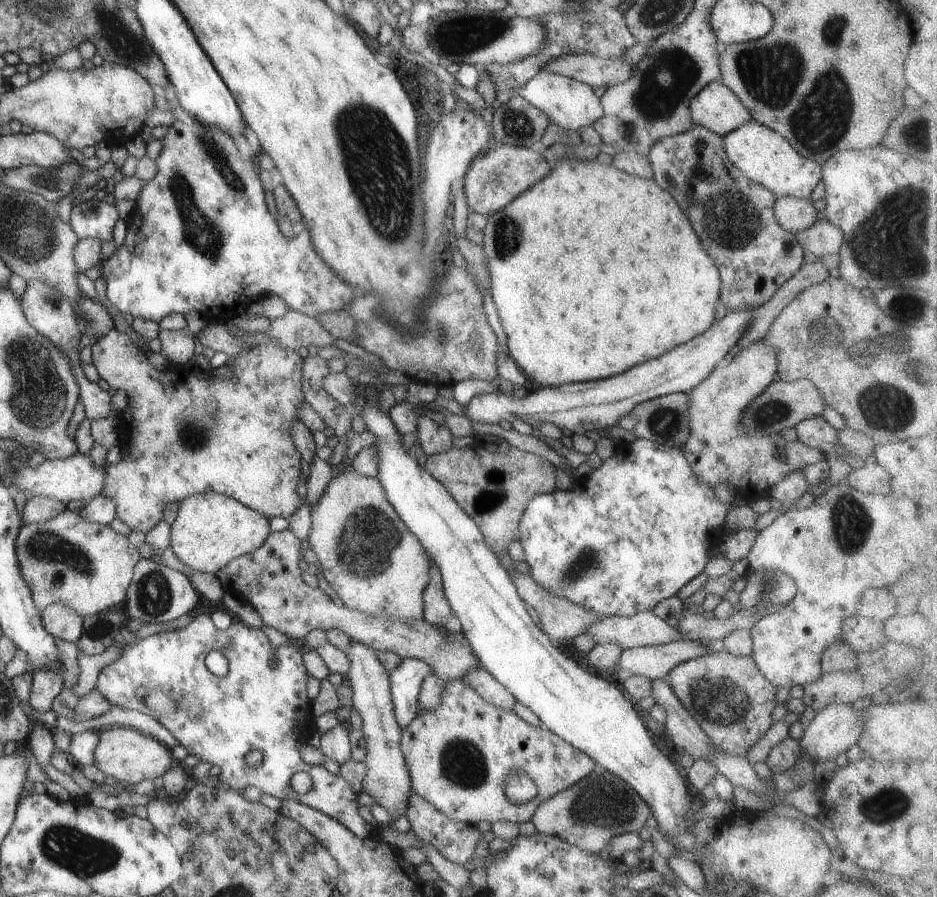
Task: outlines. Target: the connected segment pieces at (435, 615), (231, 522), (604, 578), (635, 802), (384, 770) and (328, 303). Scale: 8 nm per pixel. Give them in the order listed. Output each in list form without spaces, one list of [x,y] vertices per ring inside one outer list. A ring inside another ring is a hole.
[[[429,558],[429,584],[423,590],[423,619],[431,626],[450,627],[455,626],[455,616],[445,598],[442,582],[437,570],[437,566],[433,564],[433,560]]]
[[[205,491],[192,494],[178,503],[175,520],[170,524],[169,546],[172,556],[181,560],[181,564],[189,566],[195,572],[215,574],[219,568],[223,568],[231,559],[255,550],[269,534],[269,519],[261,516],[259,512],[239,504],[236,500],[222,494]]]
[[[635,439],[629,444],[625,452],[617,452],[615,456],[604,460],[602,464],[589,474],[580,479],[575,479],[572,487],[567,491],[555,489],[547,494],[537,494],[527,502],[525,512],[519,518],[519,538],[521,548],[524,553],[525,564],[528,566],[528,572],[531,573],[531,580],[547,590],[547,594],[569,600],[571,604],[577,604],[581,608],[593,610],[595,614],[602,617],[619,615],[622,617],[633,616],[637,612],[652,611],[657,602],[670,596],[676,596],[677,592],[689,582],[693,577],[702,572],[707,564],[707,548],[711,540],[724,531],[724,518],[730,510],[735,507],[745,506],[748,503],[736,496],[733,502],[725,504],[719,501],[713,495],[713,488],[699,482],[695,474],[691,472],[689,463],[685,460],[683,452],[678,447],[661,446],[647,439]]]
[[[595,763],[587,776],[541,802],[530,821],[537,833],[560,838],[588,853],[598,853],[609,838],[639,832],[649,815],[649,806],[629,784]]]
[[[351,641],[344,653],[349,660],[345,682],[352,690],[350,698],[352,707],[361,718],[360,730],[366,744],[363,763],[367,772],[365,772],[365,778],[361,780],[362,790],[371,796],[376,804],[384,808],[392,820],[401,818],[405,815],[408,796],[412,790],[409,771],[403,754],[399,750],[401,728],[393,714],[388,671],[379,664],[375,651],[359,642]]]
[[[175,119],[168,126],[165,137],[161,139],[161,144],[163,144],[163,148],[161,148],[157,158],[154,160],[157,172],[155,172],[155,176],[151,180],[145,181],[143,188],[139,190],[139,194],[134,200],[133,208],[137,212],[137,216],[141,218],[141,224],[131,222],[130,225],[127,225],[127,235],[124,243],[115,248],[107,259],[100,260],[99,277],[105,281],[105,296],[121,315],[128,313],[133,318],[143,318],[143,320],[159,324],[162,318],[173,312],[184,314],[185,312],[195,311],[206,321],[226,320],[230,315],[244,312],[249,302],[256,296],[268,295],[269,293],[279,296],[286,304],[286,308],[314,319],[315,316],[325,312],[343,311],[343,308],[350,304],[356,295],[355,290],[349,284],[345,284],[343,280],[339,280],[335,276],[335,272],[311,248],[309,232],[307,230],[297,232],[296,228],[296,233],[292,238],[285,238],[279,232],[277,221],[271,216],[269,210],[267,210],[267,204],[265,204],[263,186],[259,182],[259,172],[257,166],[255,166],[257,162],[255,159],[245,160],[245,158],[241,158],[237,146],[235,146],[234,138],[227,136],[225,132],[221,132],[215,126],[207,126],[207,124],[201,124],[197,120],[191,120],[189,124],[185,124],[185,122]]]

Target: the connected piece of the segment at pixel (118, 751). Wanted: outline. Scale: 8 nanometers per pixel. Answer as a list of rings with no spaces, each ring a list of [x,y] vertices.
[[[113,725],[99,730],[99,740],[93,748],[93,760],[97,769],[105,776],[113,776],[119,783],[124,784],[134,784],[145,779],[153,780],[175,763],[170,748],[165,744],[123,725]]]

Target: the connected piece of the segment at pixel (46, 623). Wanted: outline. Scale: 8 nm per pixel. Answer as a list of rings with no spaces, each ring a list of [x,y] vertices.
[[[53,602],[40,611],[40,615],[41,624],[49,636],[73,643],[80,637],[83,618],[77,616],[73,608]]]

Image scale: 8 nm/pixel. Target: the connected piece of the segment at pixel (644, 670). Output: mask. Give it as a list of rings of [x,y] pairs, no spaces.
[[[681,639],[665,644],[631,647],[622,650],[615,664],[615,677],[644,676],[650,680],[664,679],[674,666],[707,654],[705,644]]]

